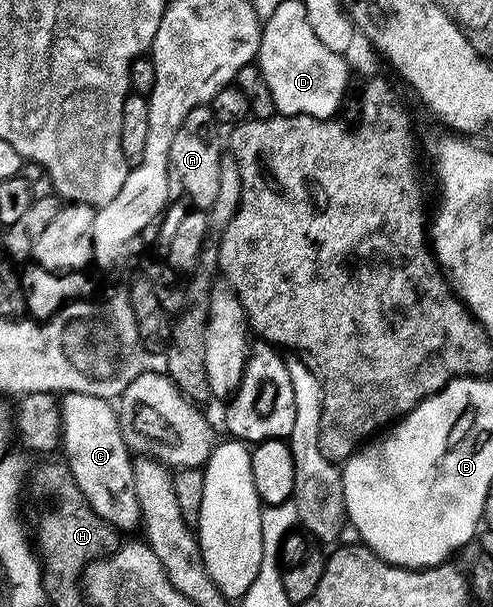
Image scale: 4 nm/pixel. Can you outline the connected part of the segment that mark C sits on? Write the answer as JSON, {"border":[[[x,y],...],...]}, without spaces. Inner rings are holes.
{"border":[[[64,393],[59,415],[63,425],[62,457],[93,512],[114,526],[116,531],[124,532],[134,526],[136,529],[141,519],[133,476],[133,454],[123,439],[116,407],[105,398]]]}

